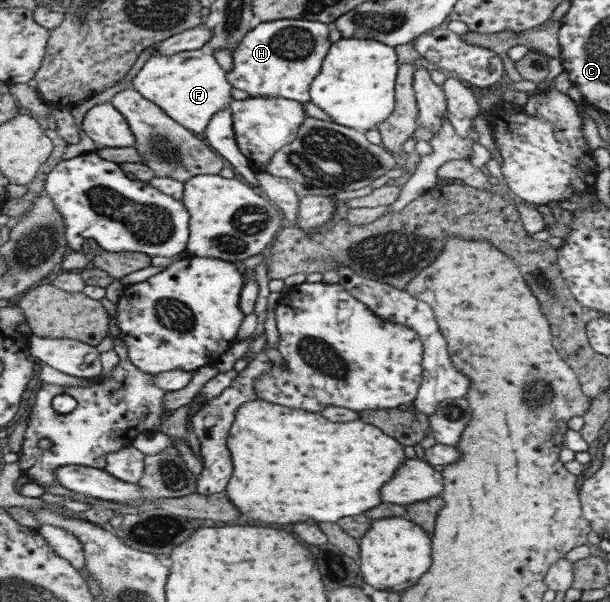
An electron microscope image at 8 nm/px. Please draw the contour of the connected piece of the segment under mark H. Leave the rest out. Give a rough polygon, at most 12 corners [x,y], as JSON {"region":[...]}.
{"region":[[255,21],[226,81],[249,97],[309,101],[326,24]]}

